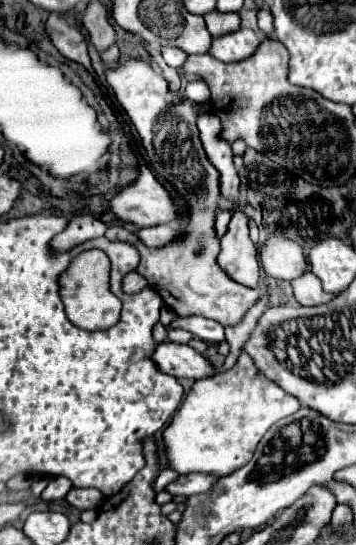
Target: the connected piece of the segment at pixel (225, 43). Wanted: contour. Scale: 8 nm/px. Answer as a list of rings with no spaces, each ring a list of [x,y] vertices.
[[[241,28],[233,34],[225,34],[223,38],[215,38],[209,54],[223,62],[241,62],[249,58],[249,54],[255,54],[255,50],[259,48],[259,42],[261,42],[259,34],[255,34],[253,30]]]

